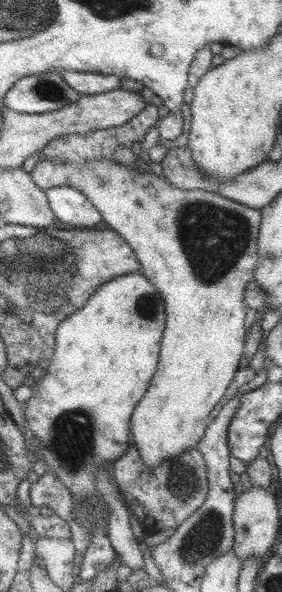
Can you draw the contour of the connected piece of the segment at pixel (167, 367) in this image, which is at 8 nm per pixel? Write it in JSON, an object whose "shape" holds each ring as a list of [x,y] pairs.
{"shape":[[[38,160],[30,170],[31,180],[42,191],[60,185],[78,189],[100,213],[108,229],[116,232],[132,249],[140,273],[156,288],[164,308],[164,329],[159,342],[155,373],[148,388],[136,403],[129,420],[130,437],[147,469],[158,466],[164,458],[196,447],[208,425],[208,414],[224,395],[239,369],[246,329],[242,293],[256,267],[260,212],[240,205],[215,192],[172,186],[163,176],[156,176],[136,166],[114,160],[92,160],[88,164]]]}

